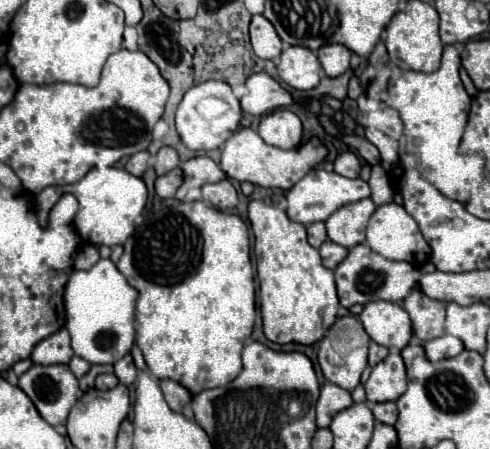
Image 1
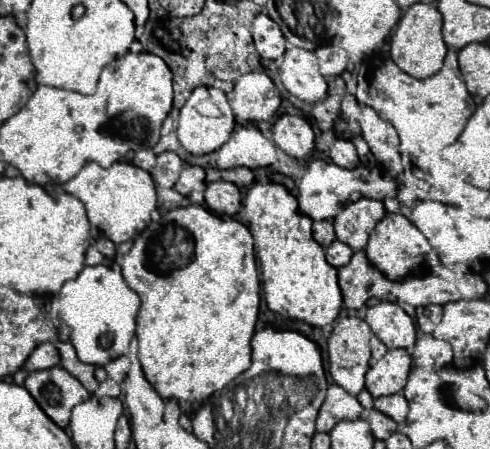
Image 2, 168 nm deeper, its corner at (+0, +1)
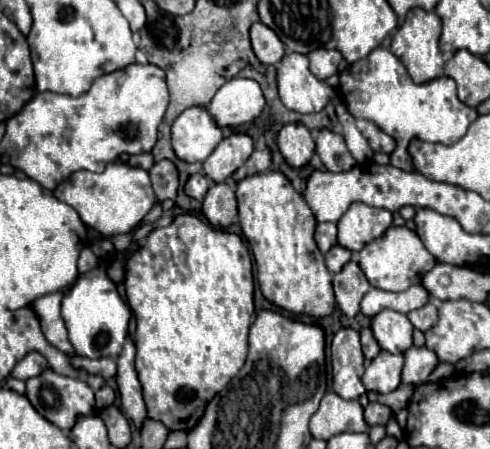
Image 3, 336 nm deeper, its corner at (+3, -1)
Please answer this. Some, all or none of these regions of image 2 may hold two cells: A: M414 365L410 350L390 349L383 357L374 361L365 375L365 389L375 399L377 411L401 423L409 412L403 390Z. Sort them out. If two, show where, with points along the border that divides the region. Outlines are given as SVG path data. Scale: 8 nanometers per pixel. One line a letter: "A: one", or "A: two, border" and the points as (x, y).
A: two, border (401, 394), (393, 393), (374, 398)

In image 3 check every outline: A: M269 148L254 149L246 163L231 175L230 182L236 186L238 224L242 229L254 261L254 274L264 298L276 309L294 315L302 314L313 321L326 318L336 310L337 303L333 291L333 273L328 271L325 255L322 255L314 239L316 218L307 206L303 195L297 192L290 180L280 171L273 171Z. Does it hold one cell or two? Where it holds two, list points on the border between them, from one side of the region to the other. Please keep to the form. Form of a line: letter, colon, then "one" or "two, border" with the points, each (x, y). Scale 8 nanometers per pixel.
A: two, border (271, 168), (243, 177), (234, 184)

